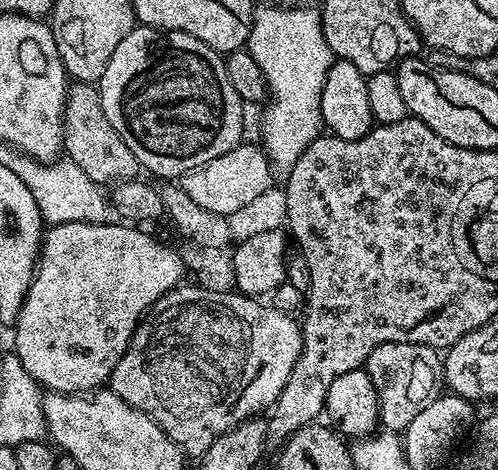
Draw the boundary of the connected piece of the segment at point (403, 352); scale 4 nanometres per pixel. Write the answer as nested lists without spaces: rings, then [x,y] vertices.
[[[416,343],[377,345],[377,349],[369,353],[365,370],[373,381],[373,389],[377,389],[379,422],[394,433],[406,431],[409,421],[415,420],[423,410],[433,405],[445,387],[440,352],[434,347]]]

